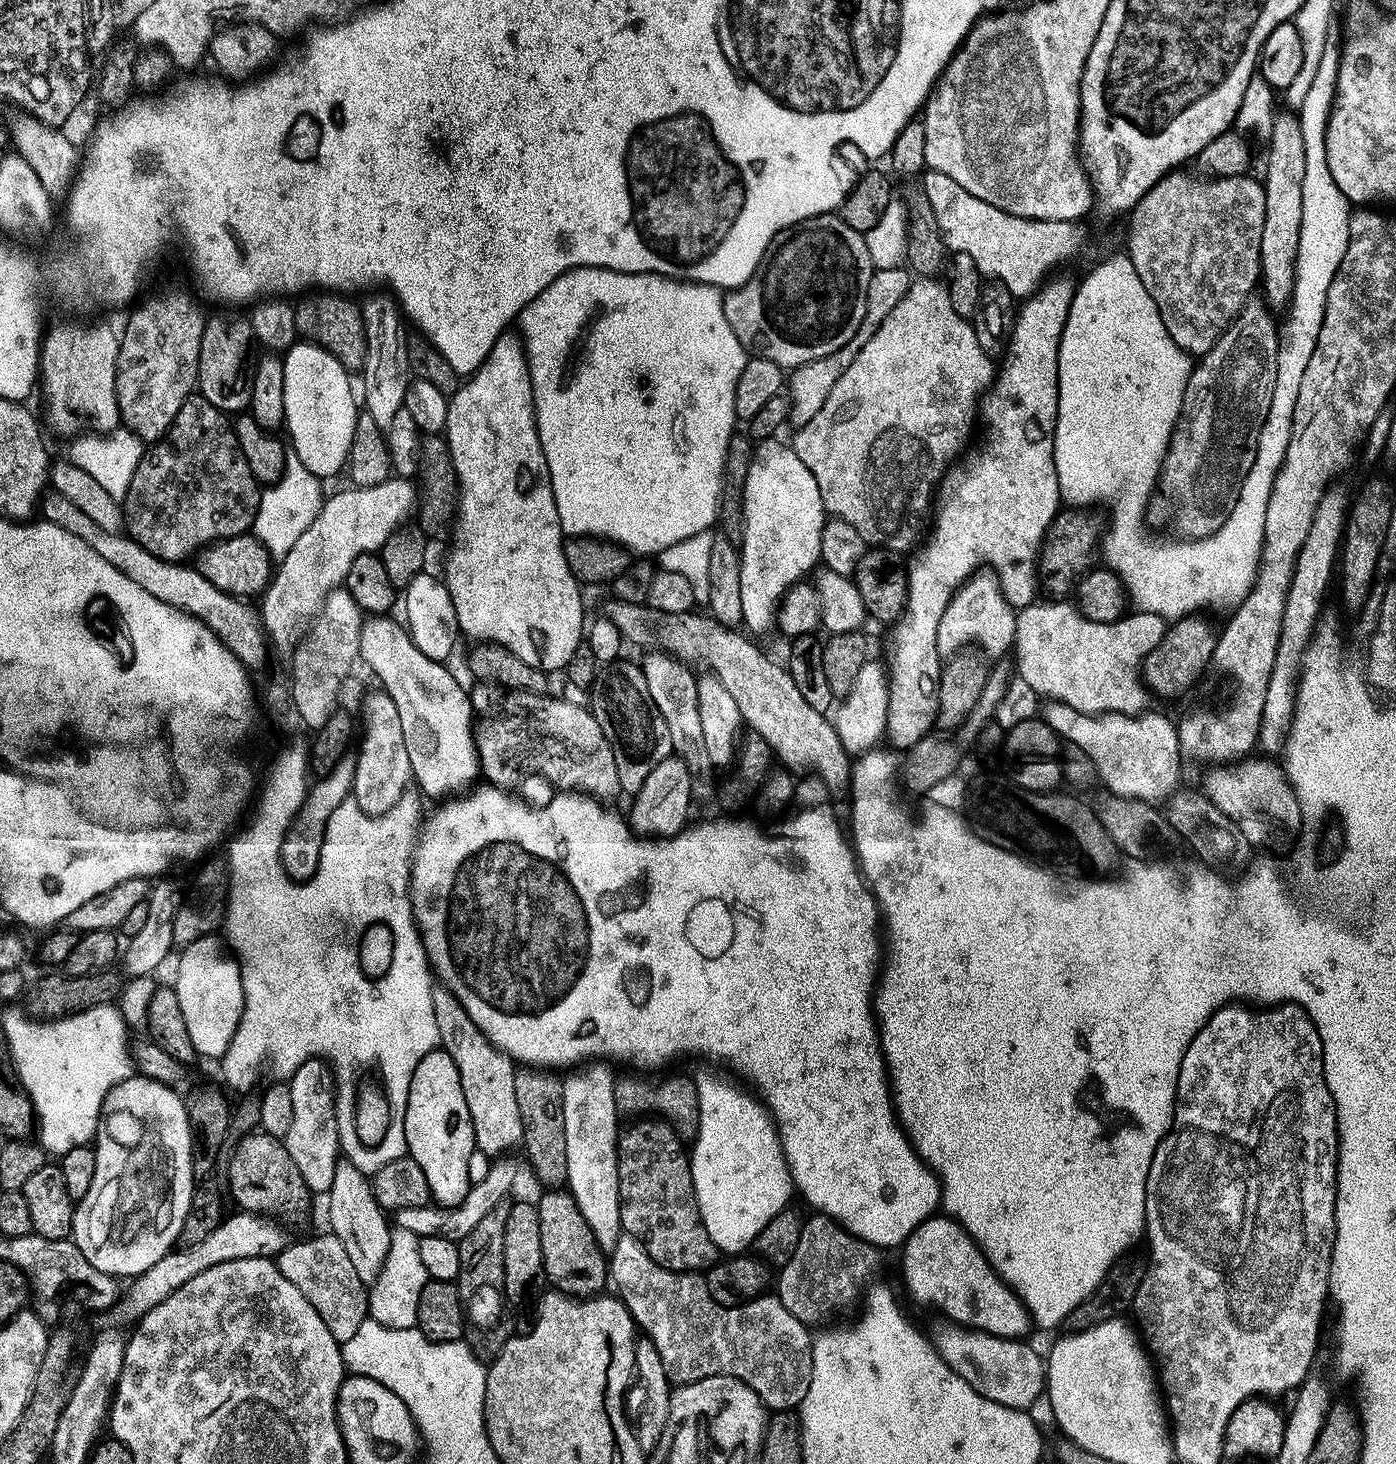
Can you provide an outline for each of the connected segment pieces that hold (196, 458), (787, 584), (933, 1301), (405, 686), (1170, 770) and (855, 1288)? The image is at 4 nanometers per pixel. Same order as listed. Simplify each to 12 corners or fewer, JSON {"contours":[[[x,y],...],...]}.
{"contours":[[[193,394],[138,462],[124,528],[184,562],[245,535],[261,491]],[[791,443],[755,445],[742,624],[774,628],[821,559],[818,481]],[[933,1214],[904,1239],[916,1304],[1006,1340],[1034,1321],[972,1235]],[[388,614],[359,659],[396,706],[425,797],[480,772],[469,691]],[[1152,711],[1042,719],[1111,795],[1159,805],[1181,787],[1177,725]],[[838,1221],[801,1223],[775,1295],[815,1326],[861,1299],[881,1249]]]}

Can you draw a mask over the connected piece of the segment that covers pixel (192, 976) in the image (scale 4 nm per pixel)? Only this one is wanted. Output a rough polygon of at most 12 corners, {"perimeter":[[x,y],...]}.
{"perimeter":[[215,935],[181,949],[174,987],[197,1055],[219,1059],[244,1009]]}

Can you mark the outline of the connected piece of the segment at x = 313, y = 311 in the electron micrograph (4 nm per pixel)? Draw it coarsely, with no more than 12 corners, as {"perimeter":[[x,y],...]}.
{"perimeter":[[327,290],[295,305],[297,333],[349,374],[366,362],[361,305]]}

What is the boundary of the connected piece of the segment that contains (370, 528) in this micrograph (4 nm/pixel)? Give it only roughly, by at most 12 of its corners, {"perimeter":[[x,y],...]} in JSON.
{"perimeter":[[408,478],[321,503],[262,593],[267,639],[291,649],[418,504]]}

